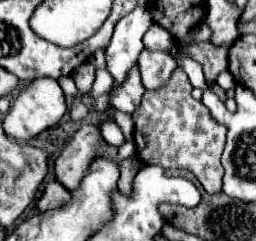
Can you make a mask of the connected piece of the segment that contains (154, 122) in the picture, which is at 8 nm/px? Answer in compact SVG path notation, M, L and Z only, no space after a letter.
M181 67L171 73L163 87L145 91L141 105L133 111L137 157L145 165L189 169L207 193L219 193L222 191L224 168L221 156L227 129L211 117L209 109L201 101L191 97L191 91L193 85Z

